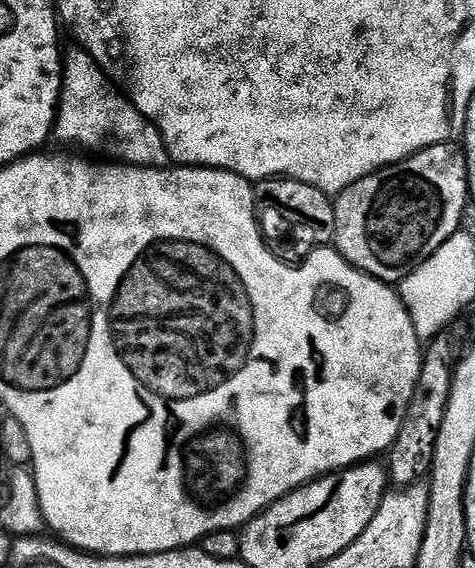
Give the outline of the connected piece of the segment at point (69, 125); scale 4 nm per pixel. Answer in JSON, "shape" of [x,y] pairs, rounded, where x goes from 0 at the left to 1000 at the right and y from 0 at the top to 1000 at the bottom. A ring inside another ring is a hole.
{"shape":[[[152,79],[152,85],[137,88],[131,97],[135,113],[135,141],[126,151],[126,185],[118,190],[118,220],[114,225],[116,243],[126,243],[135,252],[162,252],[168,259],[196,259],[202,266],[229,266],[229,275],[242,276],[246,282],[263,287],[284,287],[288,294],[341,294],[356,285],[358,275],[354,264],[345,259],[345,245],[337,238],[337,231],[309,210],[288,188],[284,188],[269,174],[267,167],[259,165],[251,153],[227,137],[227,130],[217,125],[206,114],[206,107],[198,107],[198,100],[189,100],[189,93],[179,90],[166,79]]]}

